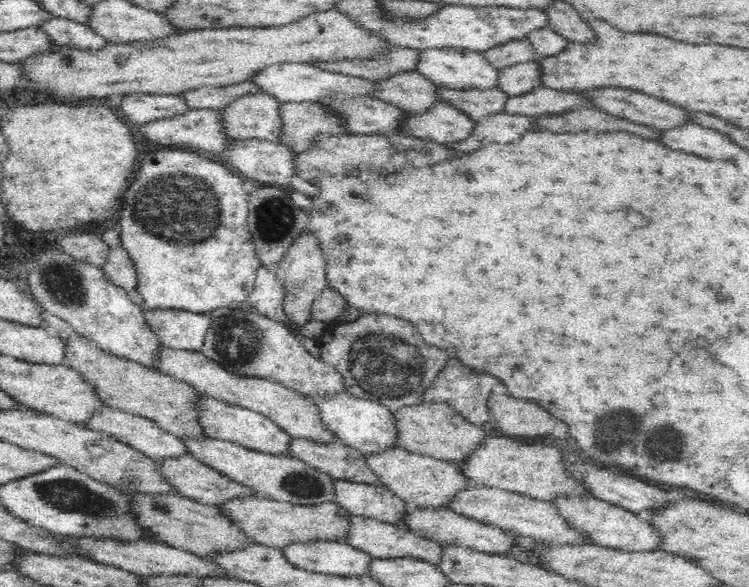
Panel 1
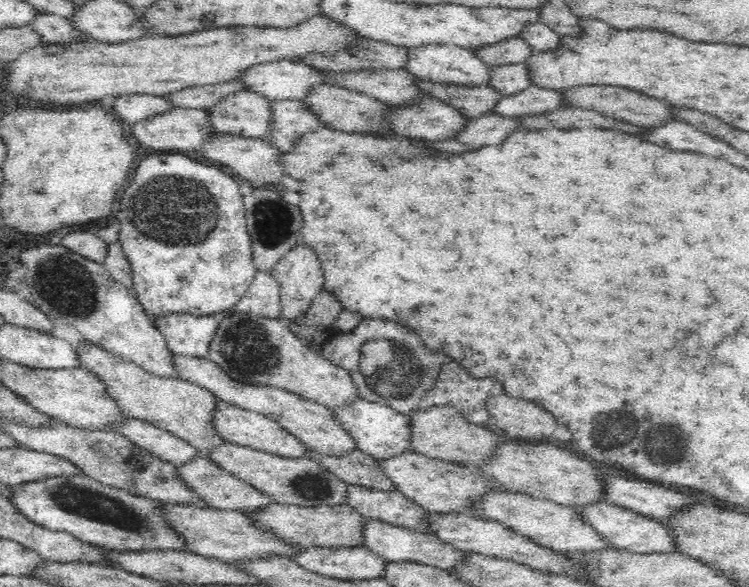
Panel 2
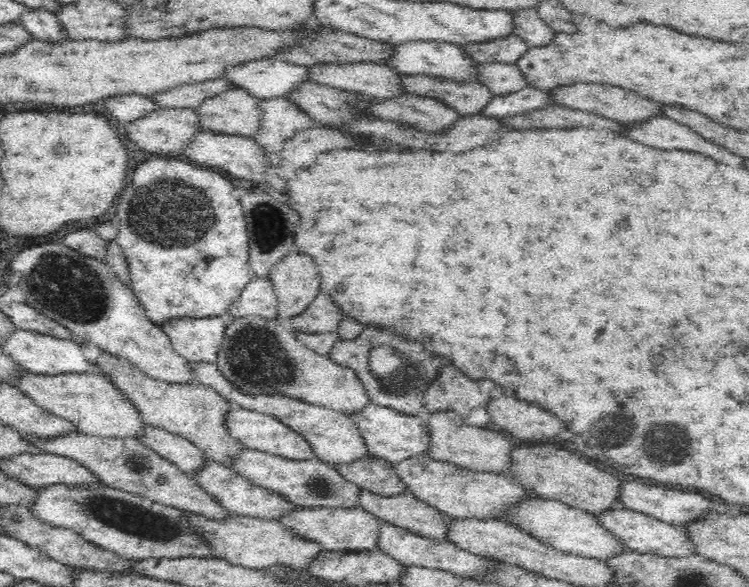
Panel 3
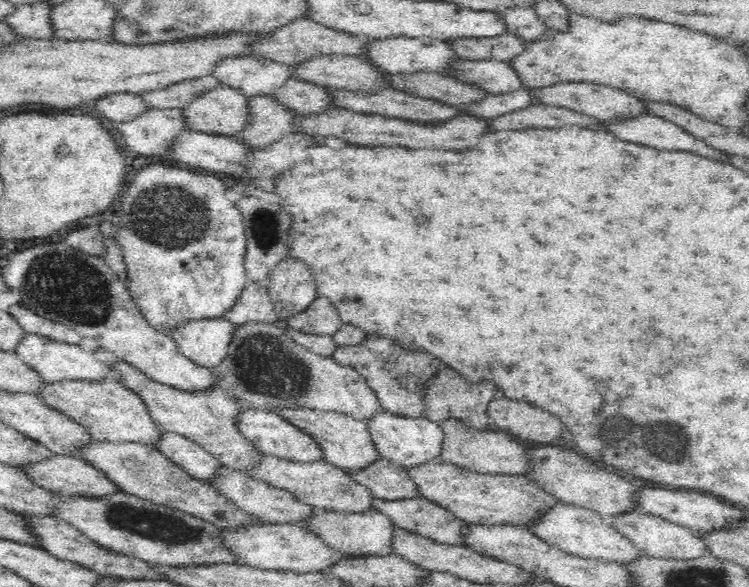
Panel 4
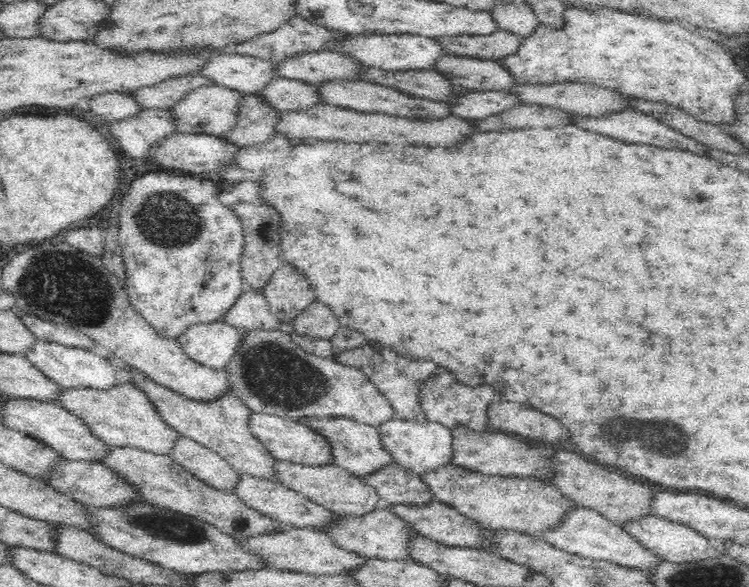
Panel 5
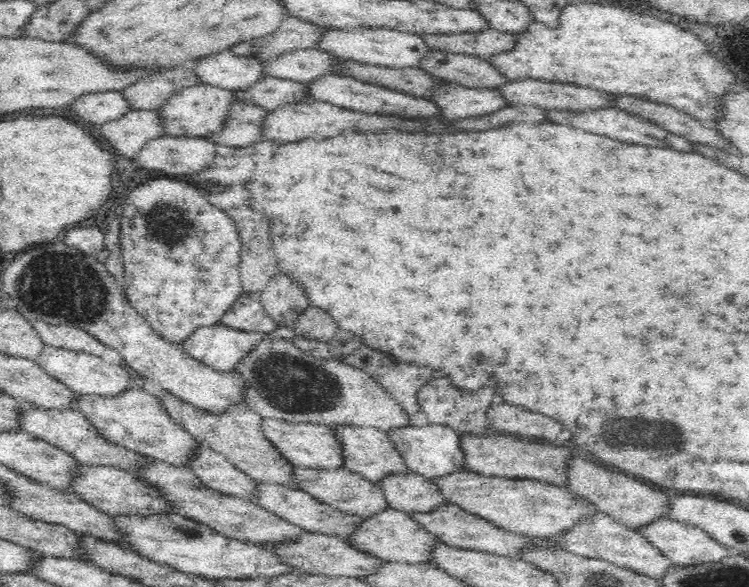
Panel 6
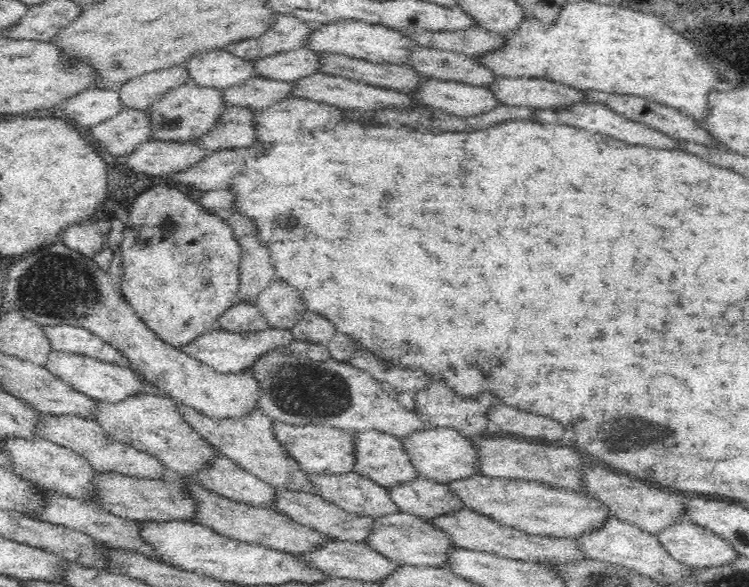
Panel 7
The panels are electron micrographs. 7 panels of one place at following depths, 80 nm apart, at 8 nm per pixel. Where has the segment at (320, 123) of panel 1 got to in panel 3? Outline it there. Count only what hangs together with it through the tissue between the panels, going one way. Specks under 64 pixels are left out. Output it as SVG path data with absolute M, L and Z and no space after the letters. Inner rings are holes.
M284 96L259 99L259 129L253 141L264 150L280 150L286 139L316 123Z

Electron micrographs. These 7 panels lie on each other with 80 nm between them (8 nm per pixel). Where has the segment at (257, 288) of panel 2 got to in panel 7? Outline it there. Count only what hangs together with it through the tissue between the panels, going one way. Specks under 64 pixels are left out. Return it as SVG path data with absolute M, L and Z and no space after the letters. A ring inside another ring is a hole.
M236 301L218 320L216 327L222 331L244 333L268 328L259 308L245 301Z

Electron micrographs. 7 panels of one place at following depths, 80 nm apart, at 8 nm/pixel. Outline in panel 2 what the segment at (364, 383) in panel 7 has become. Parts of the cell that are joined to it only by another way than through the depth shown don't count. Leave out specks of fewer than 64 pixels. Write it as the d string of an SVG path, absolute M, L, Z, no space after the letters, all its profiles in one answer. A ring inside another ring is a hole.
M231 312L229 316L219 319L218 334L210 350L211 362L230 379L248 384L248 387L278 388L331 409L361 400L358 386L350 373L312 351L303 339L282 325L279 319Z

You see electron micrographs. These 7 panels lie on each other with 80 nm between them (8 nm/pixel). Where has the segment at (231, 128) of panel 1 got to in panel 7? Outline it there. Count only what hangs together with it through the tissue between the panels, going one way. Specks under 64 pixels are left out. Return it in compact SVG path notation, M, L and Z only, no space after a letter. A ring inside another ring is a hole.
M193 83L169 88L146 110L150 123L151 139L182 143L197 139L217 123L223 106L222 91L218 88L198 86Z

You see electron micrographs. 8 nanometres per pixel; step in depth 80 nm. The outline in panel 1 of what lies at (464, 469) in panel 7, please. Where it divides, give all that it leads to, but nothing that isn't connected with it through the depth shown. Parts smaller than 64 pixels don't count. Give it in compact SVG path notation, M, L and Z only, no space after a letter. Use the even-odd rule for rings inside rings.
M345 393L328 400L314 400L322 408L322 419L326 427L338 433L342 444L357 448L365 455L377 455L400 447L399 421L391 410L371 400L364 400Z

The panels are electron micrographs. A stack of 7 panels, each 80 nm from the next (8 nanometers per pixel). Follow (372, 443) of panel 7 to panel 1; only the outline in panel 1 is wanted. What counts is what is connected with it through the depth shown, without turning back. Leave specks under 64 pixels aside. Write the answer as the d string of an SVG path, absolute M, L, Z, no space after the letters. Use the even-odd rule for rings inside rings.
M162 344L160 371L164 375L170 375L177 380L192 384L206 398L220 399L230 405L247 408L270 418L293 438L311 440L324 446L342 443L338 433L326 427L322 419L322 408L318 403L314 403L314 400L303 397L298 392L270 380L234 375L201 352L174 351Z

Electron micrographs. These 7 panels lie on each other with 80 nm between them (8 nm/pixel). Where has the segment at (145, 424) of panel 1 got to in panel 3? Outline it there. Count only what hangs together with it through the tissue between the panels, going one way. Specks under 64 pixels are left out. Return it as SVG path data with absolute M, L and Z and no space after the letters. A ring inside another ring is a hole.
M151 425L147 426L146 435L139 440L190 477L202 472L209 462L206 453L187 438Z

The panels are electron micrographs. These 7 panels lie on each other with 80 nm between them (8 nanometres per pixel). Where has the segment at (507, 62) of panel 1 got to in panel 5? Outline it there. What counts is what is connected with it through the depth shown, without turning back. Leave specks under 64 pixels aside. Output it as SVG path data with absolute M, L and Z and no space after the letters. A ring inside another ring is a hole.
M496 29L487 35L461 34L434 39L444 53L496 61L516 52L522 42L517 34L502 29Z

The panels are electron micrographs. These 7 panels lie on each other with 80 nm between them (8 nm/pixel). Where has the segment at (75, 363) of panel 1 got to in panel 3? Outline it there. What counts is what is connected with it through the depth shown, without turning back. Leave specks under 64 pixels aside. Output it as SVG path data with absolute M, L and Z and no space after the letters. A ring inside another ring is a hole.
M105 352L94 361L101 374L138 405L147 425L172 432L194 443L206 453L209 460L232 467L234 460L242 456L247 446L232 436L227 421L232 410L231 400L218 390L204 384L171 384L154 380L127 359Z

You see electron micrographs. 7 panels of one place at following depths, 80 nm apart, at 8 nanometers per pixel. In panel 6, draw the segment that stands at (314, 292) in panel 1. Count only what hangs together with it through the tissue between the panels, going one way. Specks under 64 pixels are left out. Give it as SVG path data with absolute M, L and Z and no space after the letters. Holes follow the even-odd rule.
M280 271L259 292L258 299L263 310L278 327L291 327L309 307L306 296L302 296L302 288L298 288L298 284L288 280Z

